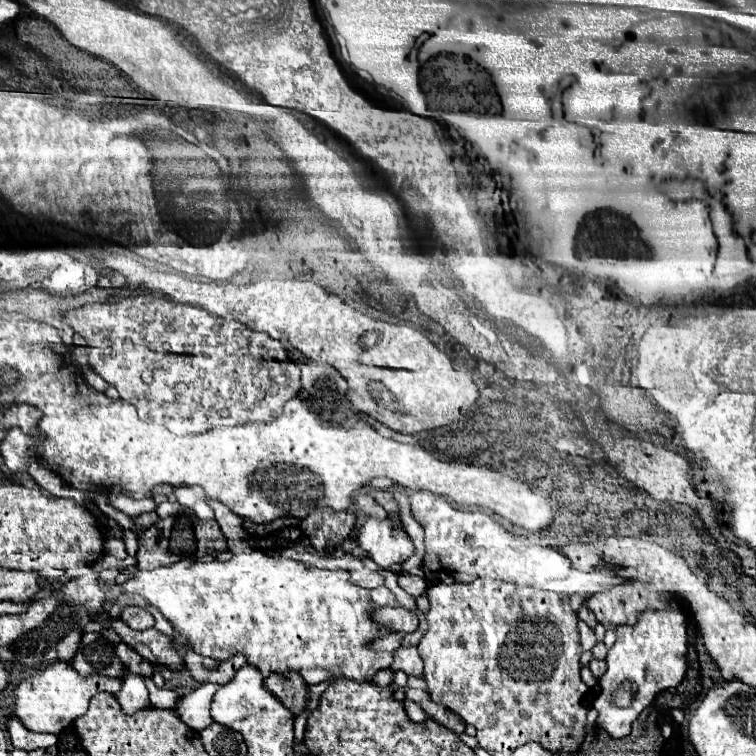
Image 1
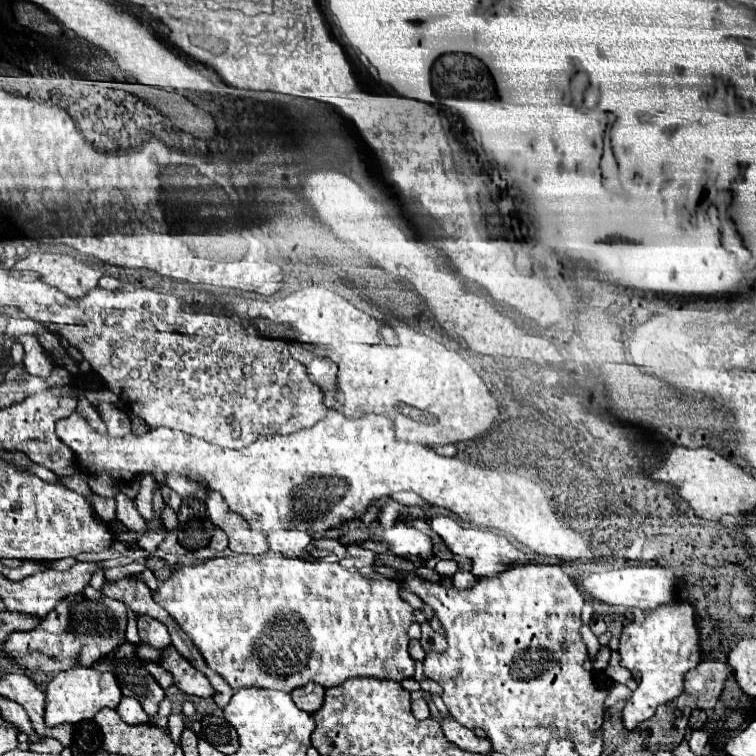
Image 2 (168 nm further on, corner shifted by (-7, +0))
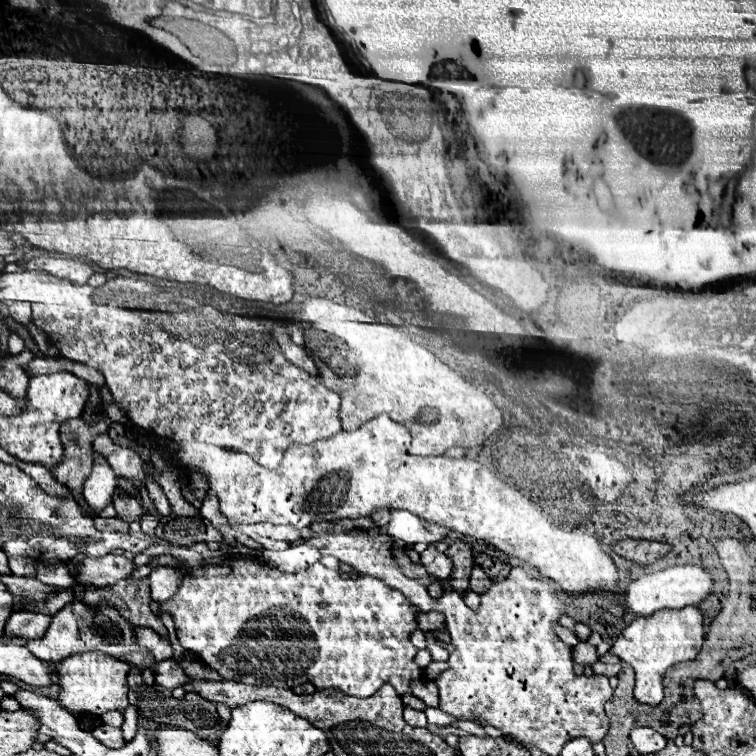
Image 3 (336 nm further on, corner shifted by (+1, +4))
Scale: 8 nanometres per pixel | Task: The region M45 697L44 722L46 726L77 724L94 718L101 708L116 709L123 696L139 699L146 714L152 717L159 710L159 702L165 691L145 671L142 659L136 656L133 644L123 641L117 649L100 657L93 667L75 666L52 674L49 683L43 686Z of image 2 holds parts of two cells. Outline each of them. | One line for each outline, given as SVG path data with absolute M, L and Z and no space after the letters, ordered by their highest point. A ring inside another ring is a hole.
M123 641L117 645L117 649L100 657L93 667L100 673L113 674L122 695L139 699L149 717L157 714L159 702L165 698L166 693L152 675L145 671L133 644Z
M75 666L52 674L49 683L43 686L45 697L44 722L46 726L77 724L94 718L101 708L116 709L123 698L116 677L110 672L100 673L94 667Z

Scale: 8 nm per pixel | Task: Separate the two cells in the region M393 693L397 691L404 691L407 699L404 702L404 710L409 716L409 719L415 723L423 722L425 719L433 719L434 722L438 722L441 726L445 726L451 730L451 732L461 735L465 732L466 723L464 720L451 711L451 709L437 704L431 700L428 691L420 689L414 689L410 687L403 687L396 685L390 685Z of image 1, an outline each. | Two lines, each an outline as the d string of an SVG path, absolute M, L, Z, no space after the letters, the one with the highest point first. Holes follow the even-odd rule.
M394 683L393 685L390 685L390 688L393 693L397 691L404 691L407 699L419 704L428 719L433 719L434 722L438 722L438 724L445 726L445 728L448 728L455 734L461 735L465 732L466 723L464 720L446 706L433 702L428 694L428 691L424 692L423 690L417 690L410 687L401 688Z
M405 699L402 703L404 704L404 710L407 716L409 716L409 719L413 722L420 723L423 722L423 720L428 719L425 712L423 712L419 704L416 704L416 702Z

